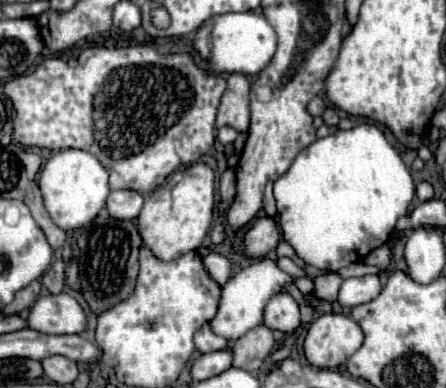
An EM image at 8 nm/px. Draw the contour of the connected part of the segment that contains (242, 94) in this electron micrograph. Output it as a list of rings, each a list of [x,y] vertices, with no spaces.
[[[241,73],[227,77],[227,89],[217,111],[217,129],[229,125],[237,131],[249,129],[249,81]]]

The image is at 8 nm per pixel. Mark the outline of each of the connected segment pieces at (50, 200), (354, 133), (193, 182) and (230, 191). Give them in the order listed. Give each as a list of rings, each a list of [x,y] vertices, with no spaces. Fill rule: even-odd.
[[[63,149],[55,153],[39,173],[39,189],[43,193],[43,205],[47,205],[47,213],[53,223],[61,229],[79,229],[91,223],[97,213],[105,207],[109,195],[109,175],[99,163],[99,159],[81,149]]]
[[[361,123],[349,131],[335,131],[333,135],[317,139],[303,149],[287,173],[275,181],[273,195],[277,201],[279,225],[283,213],[283,239],[295,249],[295,253],[319,271],[339,271],[351,261],[357,261],[359,257],[363,259],[391,237],[397,219],[409,213],[411,199],[415,197],[415,183],[411,171],[405,167],[399,153],[387,143],[385,135],[373,123]]]
[[[193,163],[171,173],[171,177],[145,197],[143,209],[137,217],[137,229],[143,245],[155,253],[159,261],[179,259],[187,251],[197,251],[209,233],[215,203],[215,175],[205,163]]]
[[[227,169],[221,175],[221,185],[219,185],[219,193],[221,193],[221,203],[219,203],[219,215],[225,213],[225,209],[231,205],[231,201],[235,199],[235,173],[231,169]]]

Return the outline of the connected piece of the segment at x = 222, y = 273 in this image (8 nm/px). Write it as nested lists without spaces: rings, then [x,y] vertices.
[[[215,251],[203,255],[203,265],[205,265],[209,277],[211,277],[217,285],[225,285],[225,281],[227,281],[229,275],[231,275],[231,269],[233,269],[231,259],[225,257],[225,255],[221,255],[221,253],[215,253]]]

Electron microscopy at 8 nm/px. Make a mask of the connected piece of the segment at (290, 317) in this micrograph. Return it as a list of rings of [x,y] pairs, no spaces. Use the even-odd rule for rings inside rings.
[[[277,293],[263,311],[263,325],[283,333],[293,333],[299,327],[299,305],[287,293]]]

